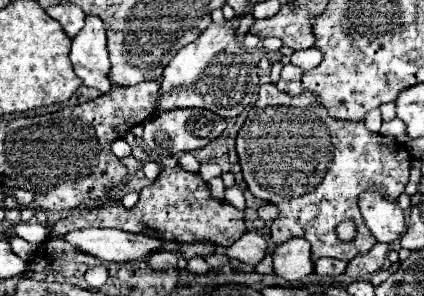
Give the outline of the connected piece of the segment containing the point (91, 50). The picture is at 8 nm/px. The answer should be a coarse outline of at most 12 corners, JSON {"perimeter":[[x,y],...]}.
{"perimeter":[[86,16],[72,38],[76,76],[100,92],[110,90],[104,22]]}

